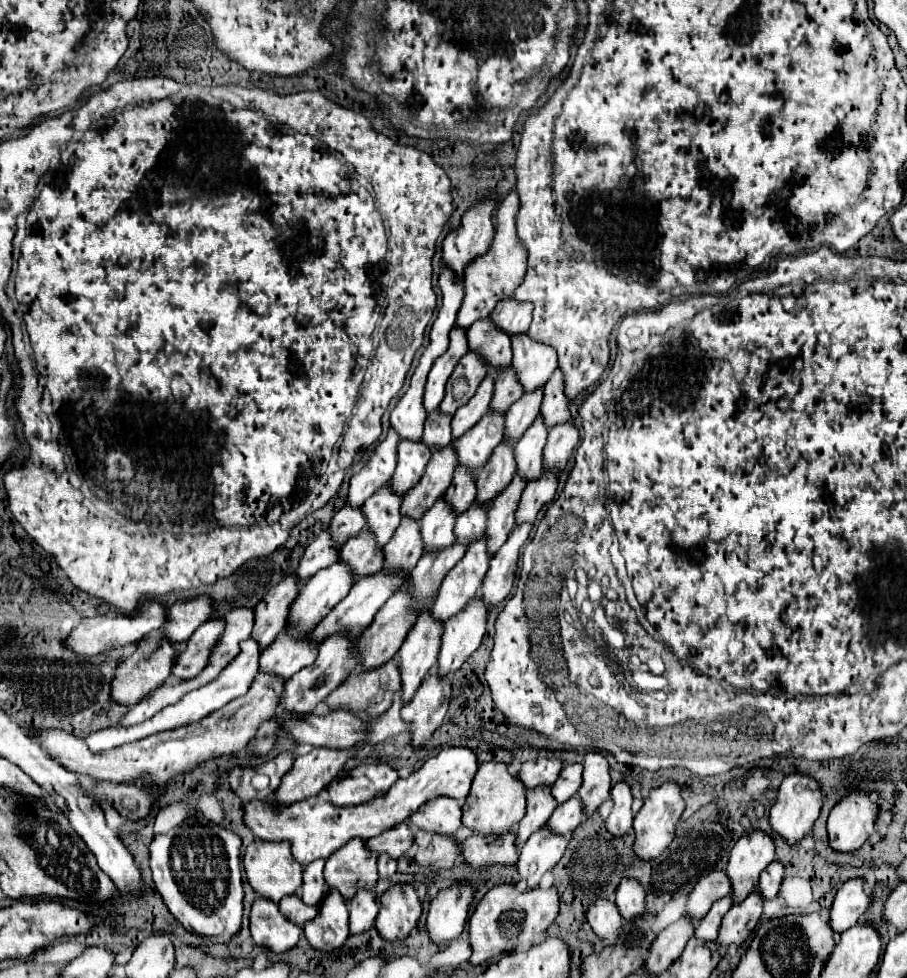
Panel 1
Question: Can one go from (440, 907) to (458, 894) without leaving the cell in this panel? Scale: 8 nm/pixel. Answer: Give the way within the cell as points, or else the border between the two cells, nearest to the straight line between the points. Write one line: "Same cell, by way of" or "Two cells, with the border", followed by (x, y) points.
Same cell, by way of (448, 898)

